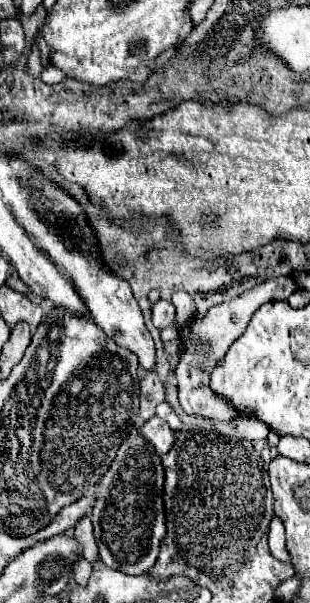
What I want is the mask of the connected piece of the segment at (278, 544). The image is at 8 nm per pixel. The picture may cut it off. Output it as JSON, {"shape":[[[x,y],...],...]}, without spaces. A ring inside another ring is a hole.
{"shape":[[[273,517],[271,521],[271,529],[269,529],[269,549],[271,549],[271,555],[279,561],[285,561],[289,563],[291,561],[291,555],[285,547],[285,527],[281,523],[279,517]]]}

